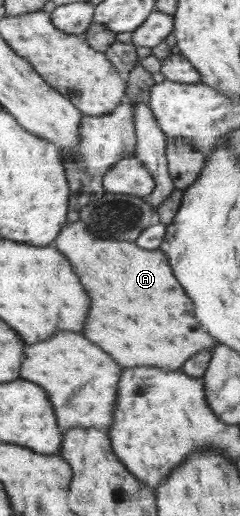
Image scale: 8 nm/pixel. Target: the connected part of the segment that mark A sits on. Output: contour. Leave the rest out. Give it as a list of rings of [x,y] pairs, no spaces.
[[[81,219],[63,225],[62,232],[52,242],[68,260],[75,262],[75,270],[79,270],[79,278],[83,278],[83,286],[87,286],[87,294],[91,294],[91,314],[87,314],[85,332],[91,342],[103,346],[115,362],[121,366],[143,366],[153,364],[156,368],[177,370],[181,364],[193,354],[201,350],[213,350],[217,342],[203,328],[194,314],[194,301],[183,289],[182,283],[174,274],[167,254],[159,249],[146,249],[134,241],[99,238],[87,229]]]

